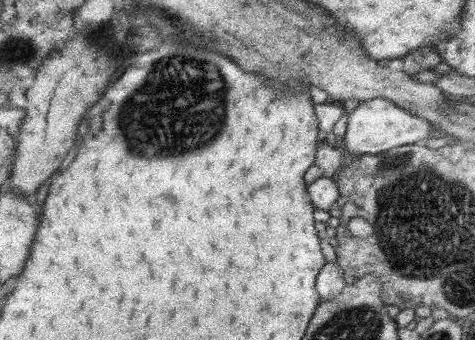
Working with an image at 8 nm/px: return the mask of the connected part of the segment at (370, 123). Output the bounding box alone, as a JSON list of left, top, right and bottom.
[340,97,432,155]

